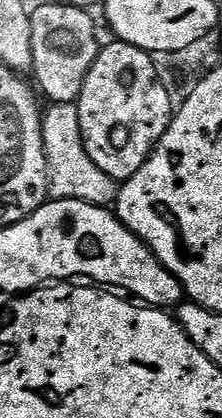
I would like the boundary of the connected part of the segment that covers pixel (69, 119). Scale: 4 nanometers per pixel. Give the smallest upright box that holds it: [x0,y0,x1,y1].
[42,102,120,207]

